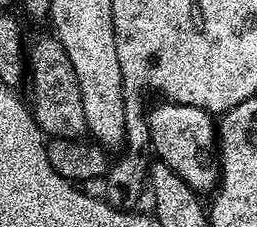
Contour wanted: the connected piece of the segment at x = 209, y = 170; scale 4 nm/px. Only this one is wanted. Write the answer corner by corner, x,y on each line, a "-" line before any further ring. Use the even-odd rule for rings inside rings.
157,101
157,106
147,111
150,150
159,161
178,172
190,188
197,192
215,191
220,181
218,161
218,126
213,115
192,102

